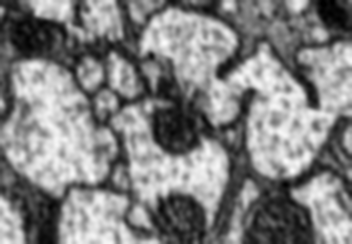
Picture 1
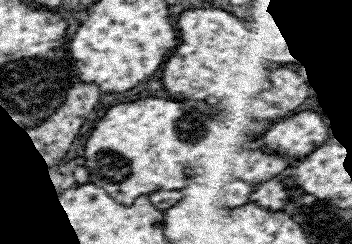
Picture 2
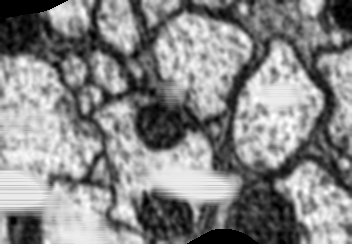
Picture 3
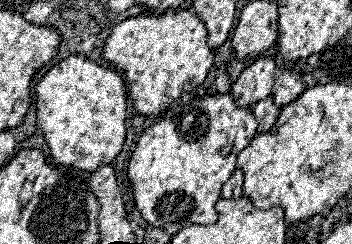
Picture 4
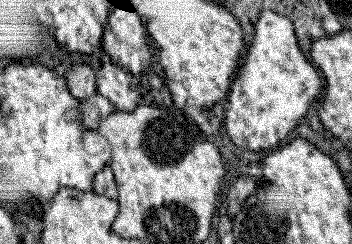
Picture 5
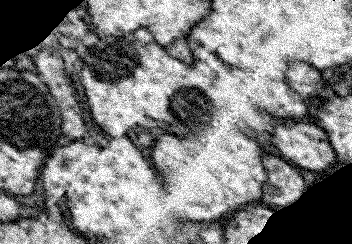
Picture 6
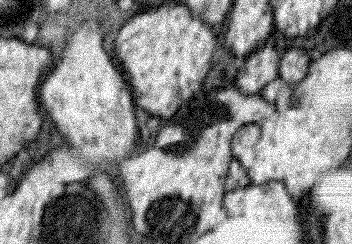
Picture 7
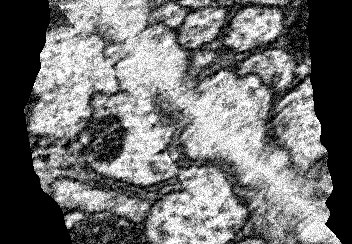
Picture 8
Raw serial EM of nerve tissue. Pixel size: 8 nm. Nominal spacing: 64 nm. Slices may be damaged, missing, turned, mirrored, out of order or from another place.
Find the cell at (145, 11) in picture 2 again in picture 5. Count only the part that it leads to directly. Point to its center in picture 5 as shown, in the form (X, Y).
(276, 89)

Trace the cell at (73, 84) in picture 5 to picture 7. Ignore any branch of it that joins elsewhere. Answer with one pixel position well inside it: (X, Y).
(293, 66)

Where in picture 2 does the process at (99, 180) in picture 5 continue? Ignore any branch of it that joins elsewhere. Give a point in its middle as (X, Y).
(161, 199)

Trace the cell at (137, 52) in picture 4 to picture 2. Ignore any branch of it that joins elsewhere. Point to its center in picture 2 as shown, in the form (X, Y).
(218, 55)

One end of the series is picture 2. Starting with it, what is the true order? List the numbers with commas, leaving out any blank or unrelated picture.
2, 4, 8, 6, 1, 3, 7, 5

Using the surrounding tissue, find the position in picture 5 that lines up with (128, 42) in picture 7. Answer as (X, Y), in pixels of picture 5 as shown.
(231, 35)

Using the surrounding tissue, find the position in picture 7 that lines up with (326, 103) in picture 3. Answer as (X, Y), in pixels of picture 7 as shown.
(41, 99)

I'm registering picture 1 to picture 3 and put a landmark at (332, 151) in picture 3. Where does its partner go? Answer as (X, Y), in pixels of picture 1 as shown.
(348, 156)

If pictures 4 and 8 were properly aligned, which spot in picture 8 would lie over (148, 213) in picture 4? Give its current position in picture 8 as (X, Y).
(101, 164)

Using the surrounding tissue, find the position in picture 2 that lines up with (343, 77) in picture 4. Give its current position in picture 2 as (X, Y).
(312, 233)

